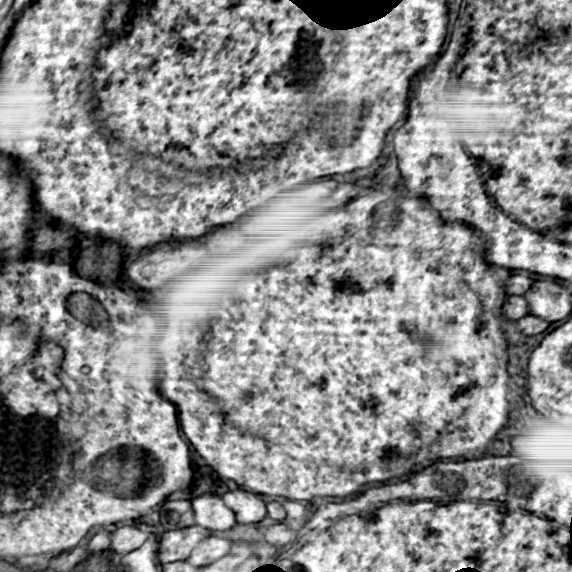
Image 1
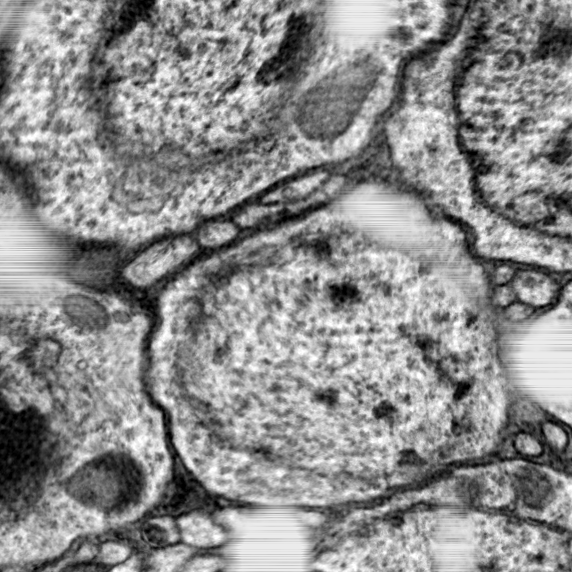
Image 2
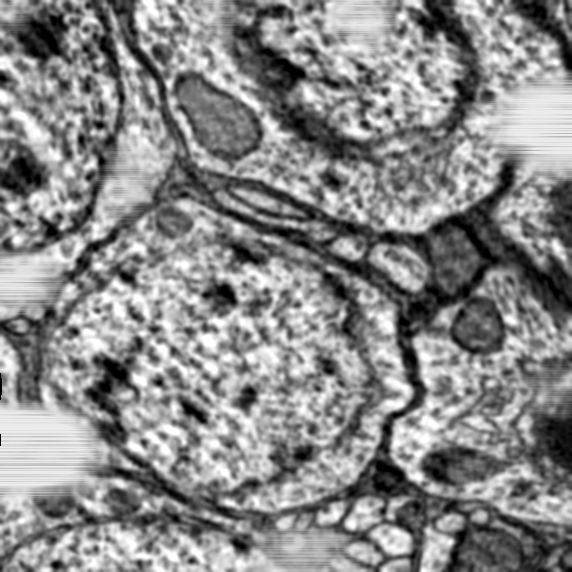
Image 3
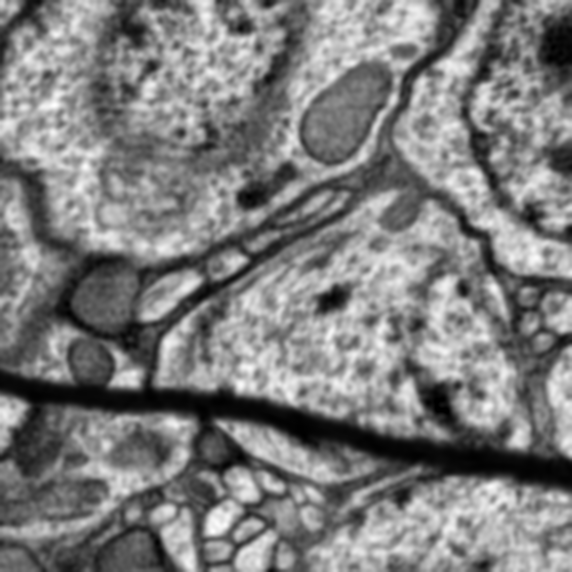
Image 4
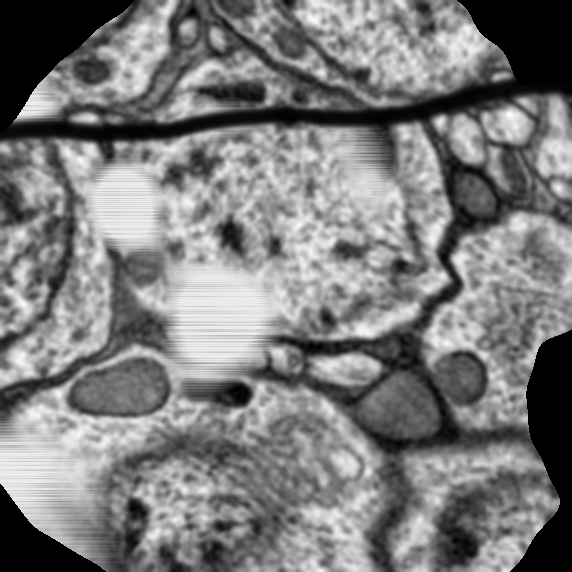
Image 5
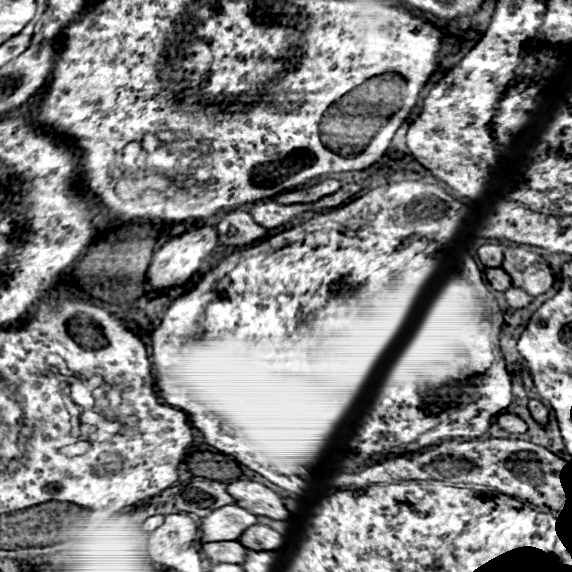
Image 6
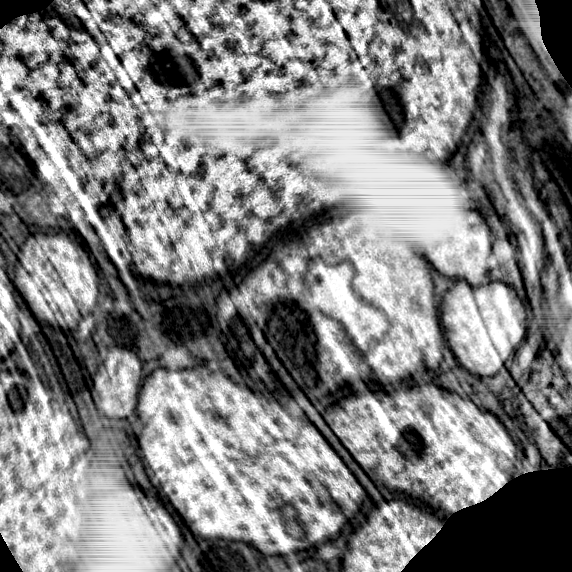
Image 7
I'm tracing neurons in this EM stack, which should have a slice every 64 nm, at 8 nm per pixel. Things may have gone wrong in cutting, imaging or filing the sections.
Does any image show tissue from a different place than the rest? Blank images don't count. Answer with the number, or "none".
7

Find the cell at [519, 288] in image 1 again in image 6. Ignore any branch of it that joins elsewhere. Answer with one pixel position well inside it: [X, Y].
[491, 256]

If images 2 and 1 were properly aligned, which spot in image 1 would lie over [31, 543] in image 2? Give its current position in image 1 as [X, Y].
[48, 531]

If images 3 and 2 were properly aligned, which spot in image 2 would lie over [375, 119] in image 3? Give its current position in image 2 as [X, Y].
[196, 120]

